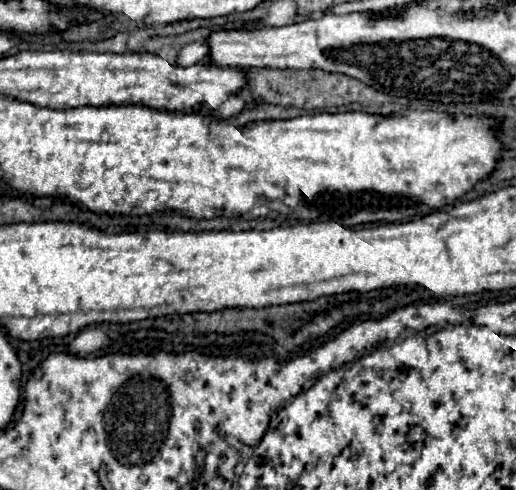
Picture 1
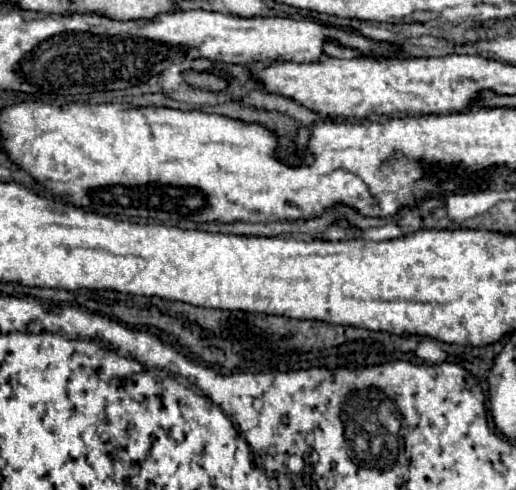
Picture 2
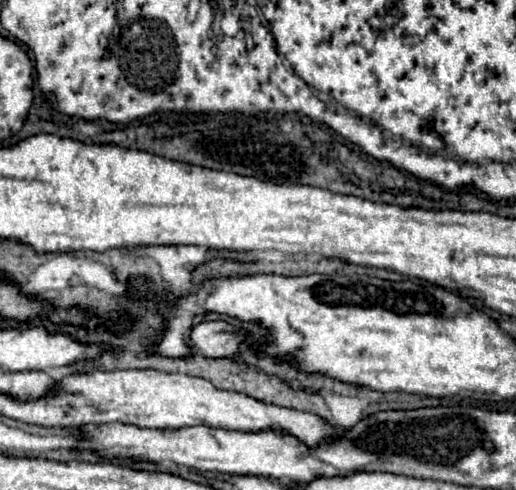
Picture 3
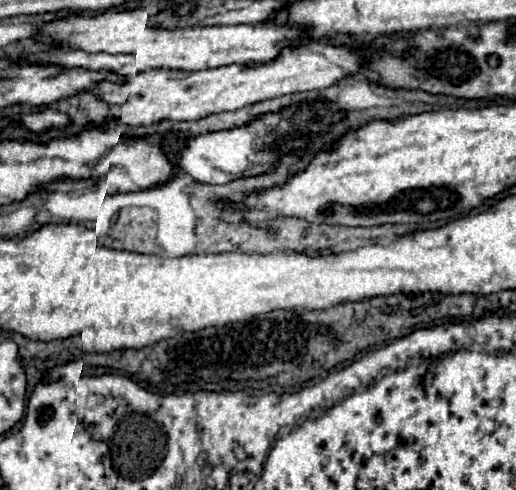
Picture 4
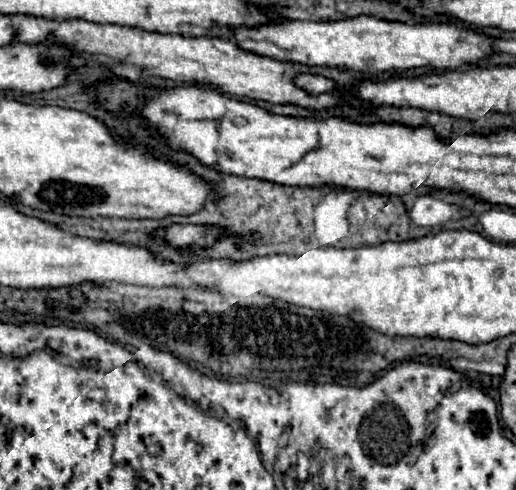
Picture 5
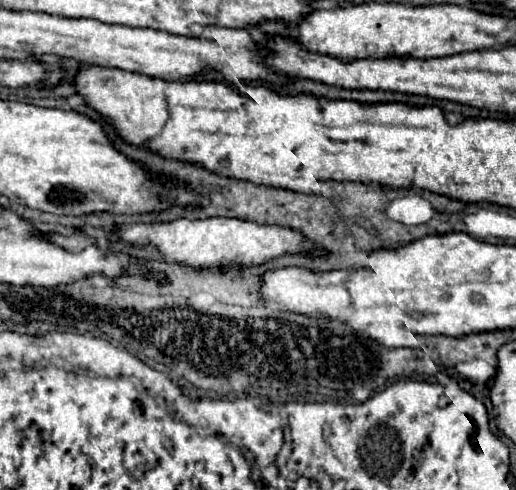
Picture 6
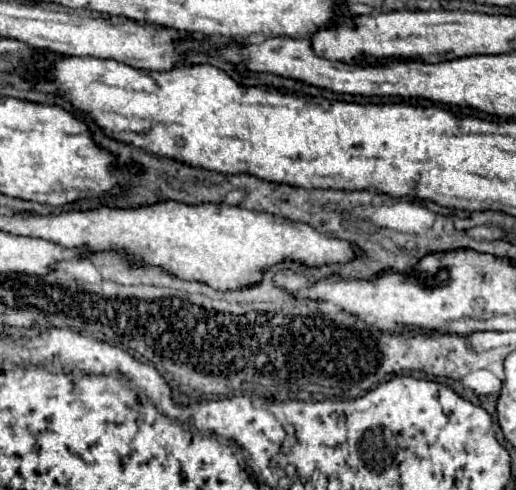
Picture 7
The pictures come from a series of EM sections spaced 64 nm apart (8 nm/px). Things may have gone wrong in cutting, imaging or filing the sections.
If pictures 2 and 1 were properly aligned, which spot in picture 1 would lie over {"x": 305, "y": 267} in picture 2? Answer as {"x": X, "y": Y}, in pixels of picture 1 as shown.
{"x": 204, "y": 262}

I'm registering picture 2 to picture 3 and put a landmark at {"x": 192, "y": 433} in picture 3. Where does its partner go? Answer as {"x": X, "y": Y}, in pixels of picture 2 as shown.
{"x": 317, "y": 55}

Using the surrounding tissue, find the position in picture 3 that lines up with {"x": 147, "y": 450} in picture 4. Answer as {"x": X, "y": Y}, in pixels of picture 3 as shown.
{"x": 156, "y": 45}

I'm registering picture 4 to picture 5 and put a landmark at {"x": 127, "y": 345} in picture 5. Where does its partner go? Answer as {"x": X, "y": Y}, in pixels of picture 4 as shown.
{"x": 380, "y": 349}

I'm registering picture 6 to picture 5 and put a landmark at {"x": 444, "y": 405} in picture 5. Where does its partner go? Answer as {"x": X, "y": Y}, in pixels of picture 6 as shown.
{"x": 441, "y": 417}

